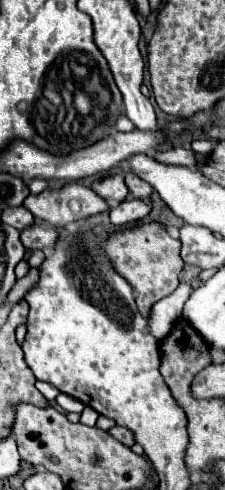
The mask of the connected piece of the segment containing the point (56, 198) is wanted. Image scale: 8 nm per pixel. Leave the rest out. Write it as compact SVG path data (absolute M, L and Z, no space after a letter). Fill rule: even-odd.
M69 183L59 191L45 189L39 195L29 195L23 205L37 219L43 219L55 227L87 219L89 215L97 215L109 209L109 203L105 203L103 197L93 193L91 187L79 183Z

